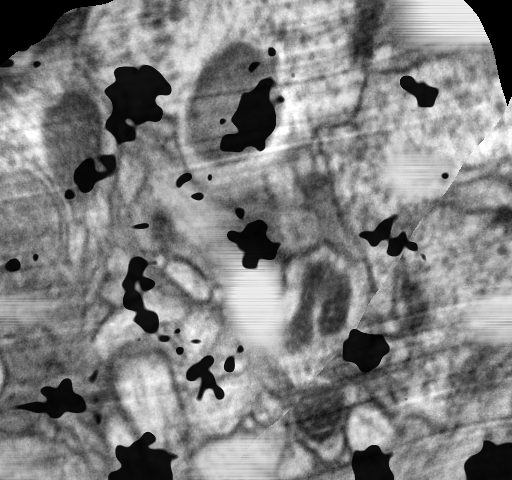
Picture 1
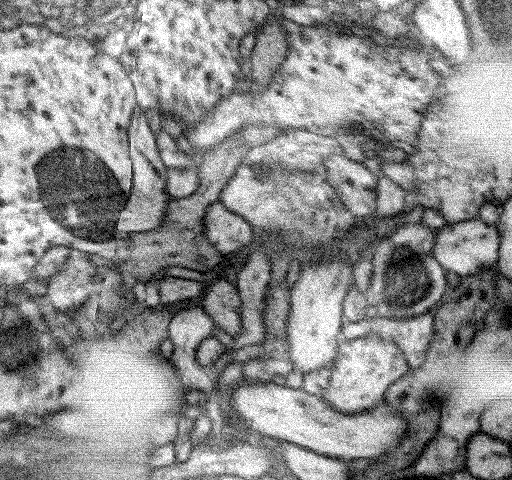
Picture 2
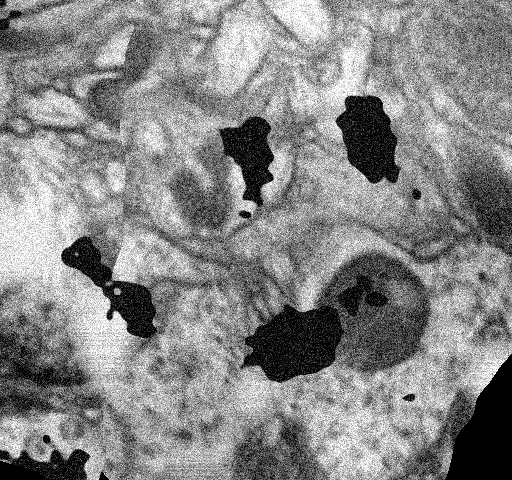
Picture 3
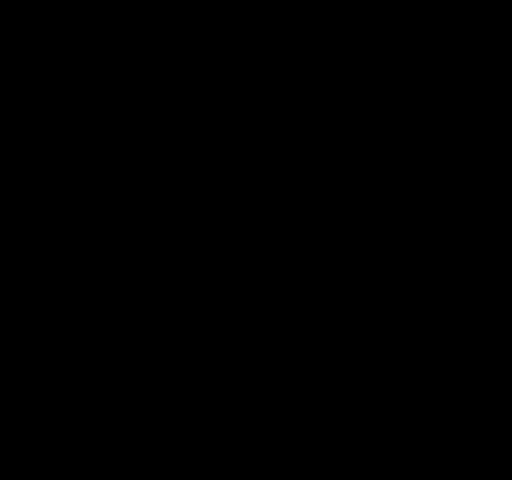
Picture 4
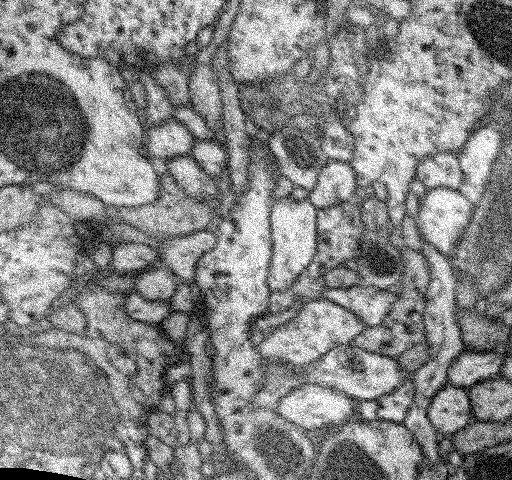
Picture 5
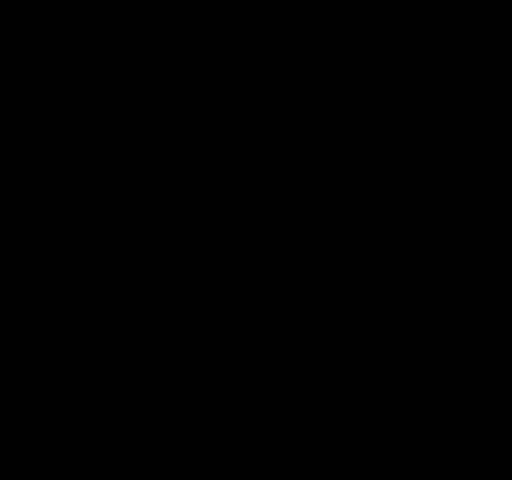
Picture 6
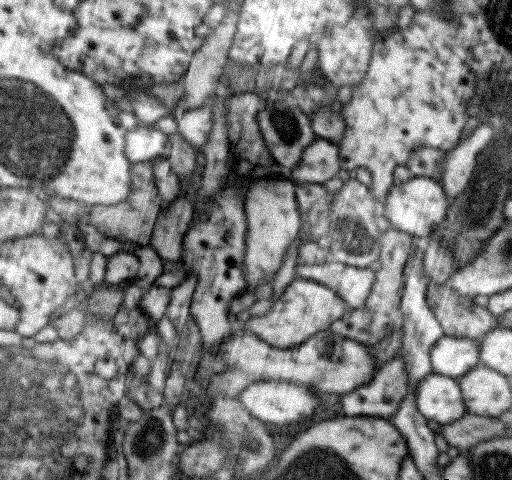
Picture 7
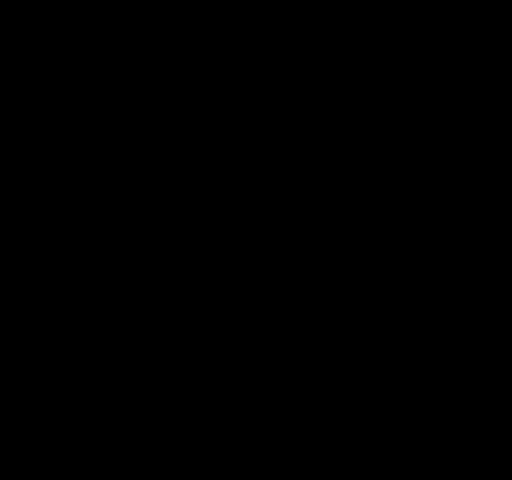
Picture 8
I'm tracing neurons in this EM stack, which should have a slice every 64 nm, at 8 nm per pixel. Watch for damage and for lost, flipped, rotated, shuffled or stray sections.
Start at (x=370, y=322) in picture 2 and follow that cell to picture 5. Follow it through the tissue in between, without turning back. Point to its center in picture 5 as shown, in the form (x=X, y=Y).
(x=372, y=305)

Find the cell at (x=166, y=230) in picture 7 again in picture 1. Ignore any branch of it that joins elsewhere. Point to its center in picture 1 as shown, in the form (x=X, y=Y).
(x=198, y=333)

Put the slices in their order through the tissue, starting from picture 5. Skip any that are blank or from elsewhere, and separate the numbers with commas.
5, 7, 2, 3, 1

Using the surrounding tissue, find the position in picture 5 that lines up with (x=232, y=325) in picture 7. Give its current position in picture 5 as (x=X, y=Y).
(x=253, y=346)

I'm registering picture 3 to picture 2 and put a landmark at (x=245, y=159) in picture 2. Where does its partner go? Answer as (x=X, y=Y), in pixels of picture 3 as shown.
(x=216, y=235)

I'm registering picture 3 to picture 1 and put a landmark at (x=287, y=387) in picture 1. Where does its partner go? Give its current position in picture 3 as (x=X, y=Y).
(x=190, y=93)

